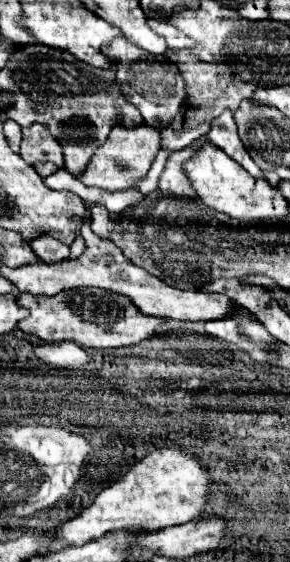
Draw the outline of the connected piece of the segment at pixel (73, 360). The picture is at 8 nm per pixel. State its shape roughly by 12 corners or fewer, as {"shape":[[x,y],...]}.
{"shape":[[71,340],[37,344],[41,362],[83,366],[89,354]]}

